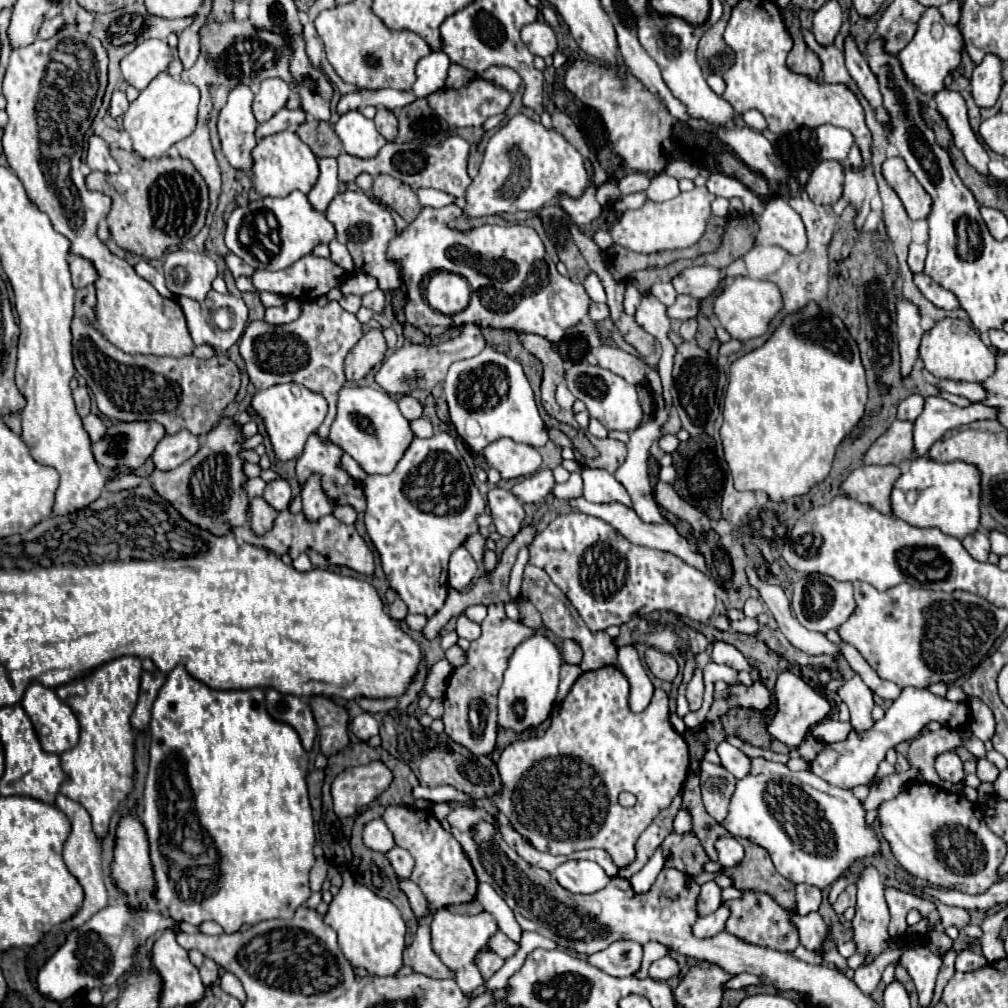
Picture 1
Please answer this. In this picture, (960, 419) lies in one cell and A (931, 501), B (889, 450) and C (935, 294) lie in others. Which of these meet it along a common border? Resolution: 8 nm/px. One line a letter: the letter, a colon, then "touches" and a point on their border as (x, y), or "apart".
A: touches (918, 457)
B: touches (913, 440)
C: apart

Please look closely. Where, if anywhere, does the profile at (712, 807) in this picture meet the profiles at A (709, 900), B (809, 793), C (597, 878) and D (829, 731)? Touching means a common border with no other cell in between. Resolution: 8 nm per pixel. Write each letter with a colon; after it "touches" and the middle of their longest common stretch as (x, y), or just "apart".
A: apart
B: touches (729, 801)
C: apart
D: apart

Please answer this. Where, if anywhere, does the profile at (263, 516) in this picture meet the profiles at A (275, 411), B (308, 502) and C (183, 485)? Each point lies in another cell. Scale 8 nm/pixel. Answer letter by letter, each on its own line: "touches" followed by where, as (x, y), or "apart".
A: apart
B: apart
C: touches (246, 512)

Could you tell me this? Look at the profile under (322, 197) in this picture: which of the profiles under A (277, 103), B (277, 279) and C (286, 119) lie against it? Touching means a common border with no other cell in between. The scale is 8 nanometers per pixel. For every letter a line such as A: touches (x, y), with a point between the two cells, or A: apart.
A: apart
B: apart
C: apart

